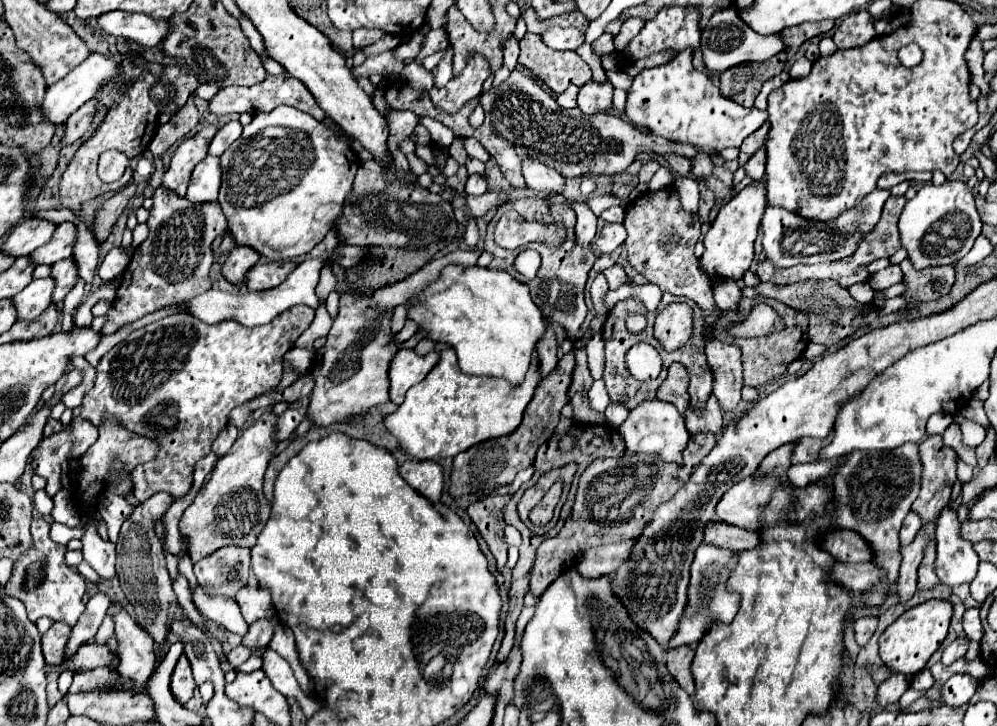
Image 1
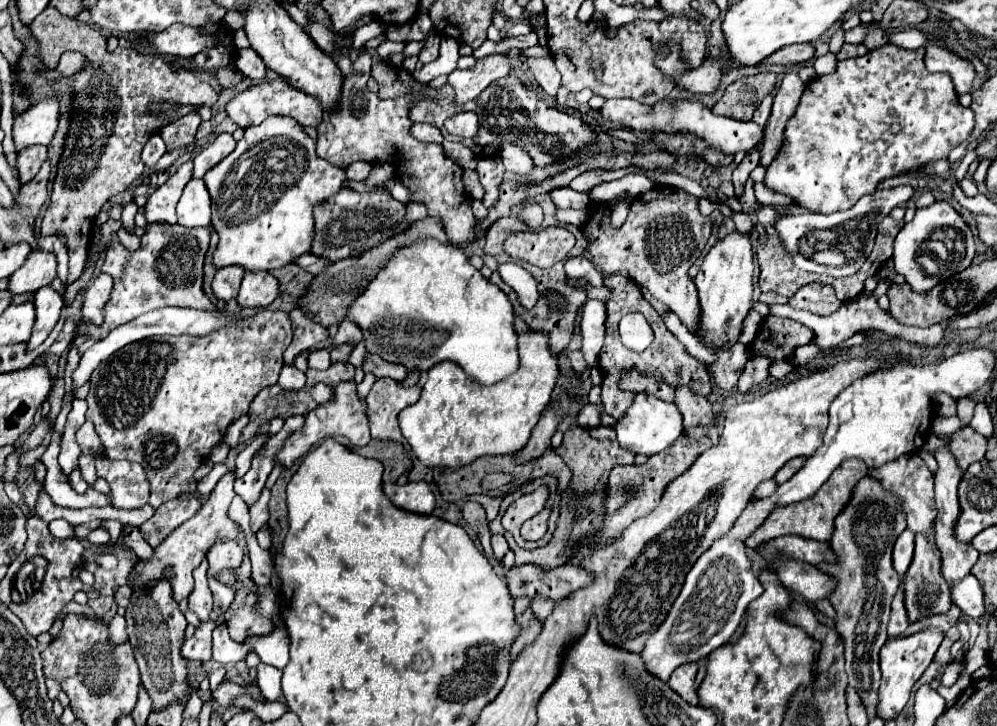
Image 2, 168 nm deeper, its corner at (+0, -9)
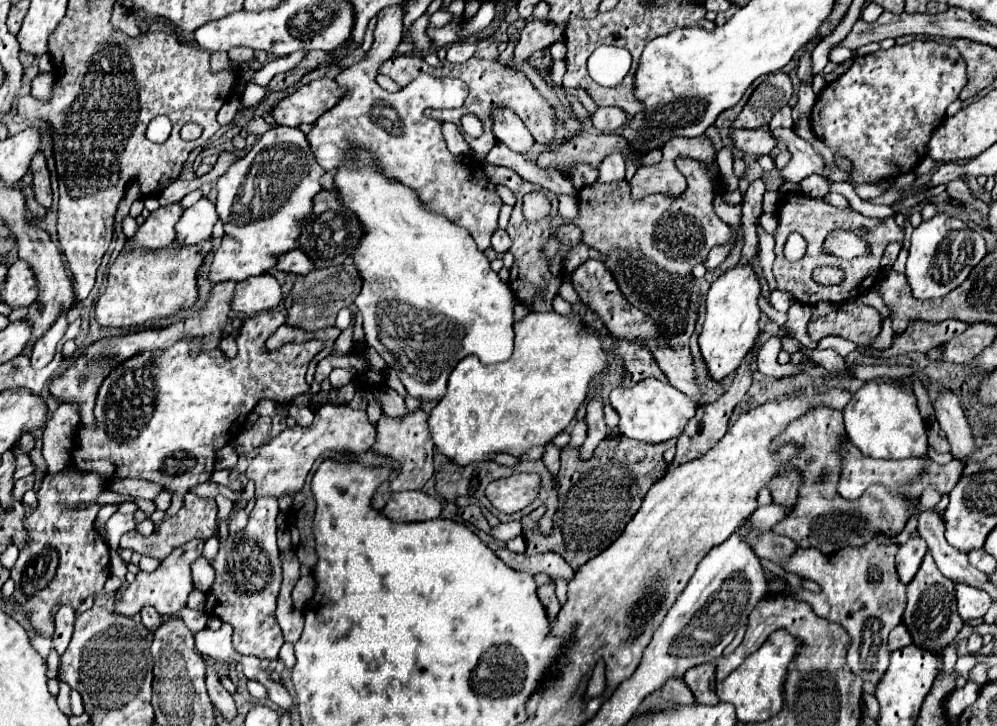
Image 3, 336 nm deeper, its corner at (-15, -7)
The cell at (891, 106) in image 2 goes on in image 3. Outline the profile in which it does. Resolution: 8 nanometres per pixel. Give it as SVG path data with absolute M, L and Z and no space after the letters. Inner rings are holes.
M914 40L914 42L904 44L904 46L892 46L888 50L878 50L878 52L868 54L868 56L858 56L854 60L852 68L844 76L840 76L840 80L828 84L822 90L822 94L818 96L818 100L816 100L814 108L812 108L812 130L814 130L816 138L822 140L830 150L838 150L838 152L842 152L844 156L848 156L854 162L854 170L850 172L850 178L854 180L854 184L864 184L864 182L872 184L878 178L896 178L896 176L912 172L916 168L920 158L926 154L928 136L932 134L932 130L936 130L944 122L948 104L958 98L958 94L960 94L960 90L964 86L966 86L966 62L960 56L960 52L954 46L950 46L950 44L938 44L934 40Z

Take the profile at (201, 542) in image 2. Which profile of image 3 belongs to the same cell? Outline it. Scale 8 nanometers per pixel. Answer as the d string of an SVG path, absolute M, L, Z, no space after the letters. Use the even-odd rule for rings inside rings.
M192 540L180 548L176 548L168 558L162 560L162 564L154 572L138 572L134 582L128 584L128 588L116 596L114 600L114 612L122 616L134 616L144 606L156 608L158 614L174 614L180 612L186 606L186 598L192 592L192 576L190 576L190 564L202 556L202 540Z

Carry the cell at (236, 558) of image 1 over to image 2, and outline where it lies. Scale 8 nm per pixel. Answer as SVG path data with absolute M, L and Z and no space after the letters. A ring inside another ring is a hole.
M223 540L207 554L207 574L219 576L225 570L233 570L243 562L243 550L235 540Z

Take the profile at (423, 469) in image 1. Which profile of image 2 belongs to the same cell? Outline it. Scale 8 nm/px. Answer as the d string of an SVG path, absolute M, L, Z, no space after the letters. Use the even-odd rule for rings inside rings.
M407 482L407 484L385 484L383 492L393 500L395 506L417 512L417 514L431 514L435 508L435 496L427 482Z

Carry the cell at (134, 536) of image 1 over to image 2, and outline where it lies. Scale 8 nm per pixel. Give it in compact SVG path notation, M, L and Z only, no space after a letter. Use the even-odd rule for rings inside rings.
M155 582L149 588L131 586L131 602L125 610L127 634L139 664L141 682L153 698L153 710L161 710L173 702L187 702L187 662L181 656L183 634L187 620L179 608L179 602L173 598L169 582Z

